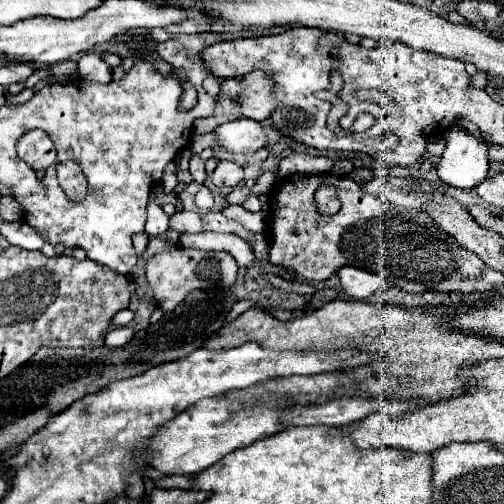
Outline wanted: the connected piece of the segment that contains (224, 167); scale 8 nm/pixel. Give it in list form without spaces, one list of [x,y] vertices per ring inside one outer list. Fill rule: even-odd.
[[[219,161],[217,169],[211,175],[211,181],[219,189],[221,187],[231,189],[231,187],[235,187],[235,185],[239,185],[243,181],[243,167],[233,163],[233,161]]]

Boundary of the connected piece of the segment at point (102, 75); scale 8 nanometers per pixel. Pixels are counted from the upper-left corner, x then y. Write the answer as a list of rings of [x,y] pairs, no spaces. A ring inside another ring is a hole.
[[[85,55],[77,65],[79,65],[79,77],[83,79],[97,83],[111,81],[111,67],[99,55]]]

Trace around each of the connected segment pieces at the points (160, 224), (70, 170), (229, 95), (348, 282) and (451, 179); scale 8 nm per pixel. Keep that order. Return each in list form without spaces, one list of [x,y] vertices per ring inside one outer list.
[[[149,203],[147,207],[147,225],[145,225],[145,233],[147,235],[161,235],[169,229],[169,215],[165,215],[165,211],[153,203]]]
[[[65,161],[57,165],[57,181],[71,201],[81,201],[87,193],[87,179],[75,161]]]
[[[253,71],[253,73],[249,73],[241,79],[223,81],[213,115],[205,117],[205,119],[197,119],[195,127],[193,127],[195,133],[197,135],[211,133],[217,125],[223,125],[223,123],[229,123],[229,121],[235,121],[235,119],[241,119],[241,117],[247,117],[247,119],[253,119],[253,121],[267,119],[277,105],[277,101],[273,99],[273,91],[275,91],[275,87],[271,85],[271,75],[267,75],[265,71]]]
[[[341,267],[337,275],[341,279],[343,291],[349,297],[357,299],[357,301],[363,301],[363,299],[371,297],[383,283],[383,279],[379,275],[363,271],[363,269],[357,269],[357,267]]]
[[[457,125],[445,133],[445,141],[447,147],[437,163],[439,179],[459,189],[473,189],[483,183],[489,171],[487,143],[475,139]]]

